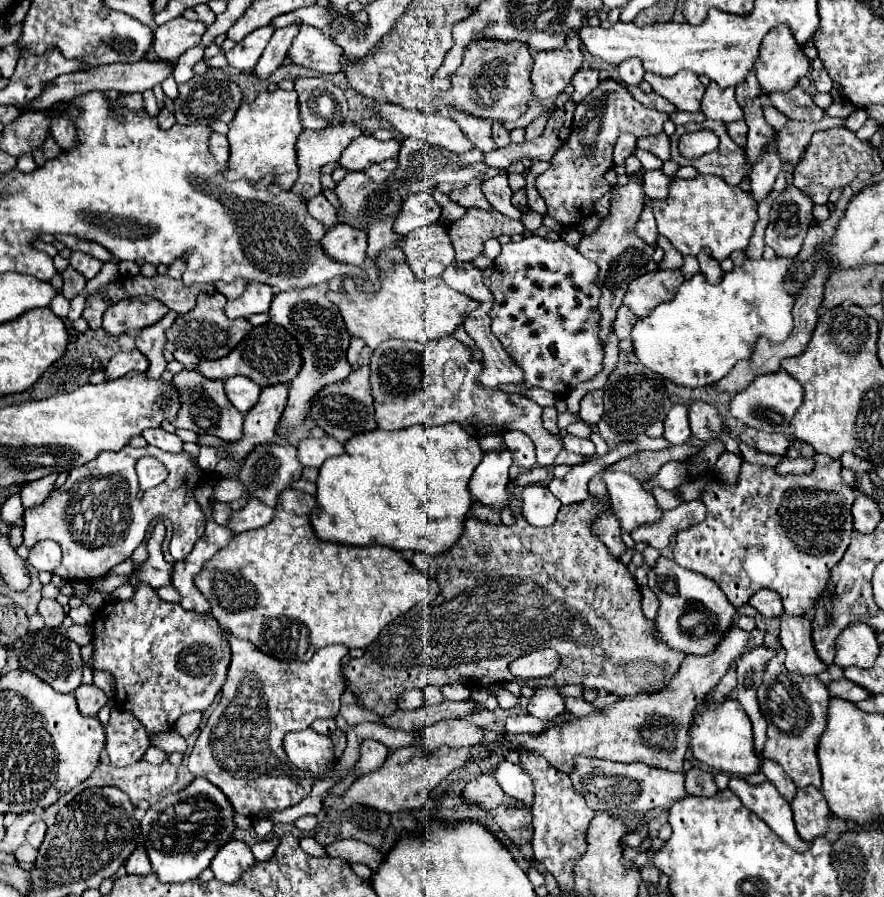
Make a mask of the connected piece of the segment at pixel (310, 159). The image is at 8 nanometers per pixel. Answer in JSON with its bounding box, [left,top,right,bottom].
[291,124,361,202]

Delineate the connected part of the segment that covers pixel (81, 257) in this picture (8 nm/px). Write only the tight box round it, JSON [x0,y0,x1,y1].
[69,252,103,280]

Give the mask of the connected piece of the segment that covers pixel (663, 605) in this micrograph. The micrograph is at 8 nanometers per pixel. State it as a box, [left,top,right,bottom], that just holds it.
[649,556,737,656]

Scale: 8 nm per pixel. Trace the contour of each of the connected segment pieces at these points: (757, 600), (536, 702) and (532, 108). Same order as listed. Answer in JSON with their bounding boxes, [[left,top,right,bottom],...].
[[749,590,783,618],[527,688,563,720],[503,98,551,130]]

